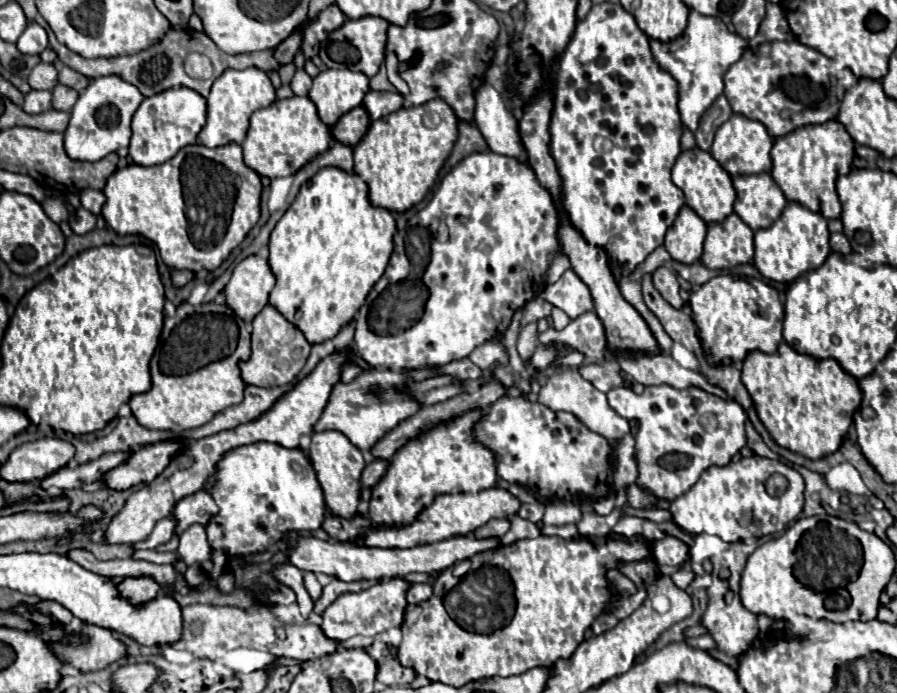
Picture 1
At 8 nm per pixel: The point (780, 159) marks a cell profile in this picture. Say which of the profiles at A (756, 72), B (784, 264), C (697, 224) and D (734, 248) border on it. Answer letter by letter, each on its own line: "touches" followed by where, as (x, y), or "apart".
A: touches (805, 125)
B: touches (807, 208)
C: apart
D: apart

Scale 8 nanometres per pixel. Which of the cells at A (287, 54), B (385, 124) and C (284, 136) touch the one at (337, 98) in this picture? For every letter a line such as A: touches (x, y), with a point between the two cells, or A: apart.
A: apart
B: apart
C: touches (317, 112)

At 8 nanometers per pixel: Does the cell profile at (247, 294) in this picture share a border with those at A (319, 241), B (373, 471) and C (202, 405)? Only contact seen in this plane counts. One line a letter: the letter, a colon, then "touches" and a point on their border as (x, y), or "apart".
A: touches (273, 275)
B: apart
C: touches (235, 312)

